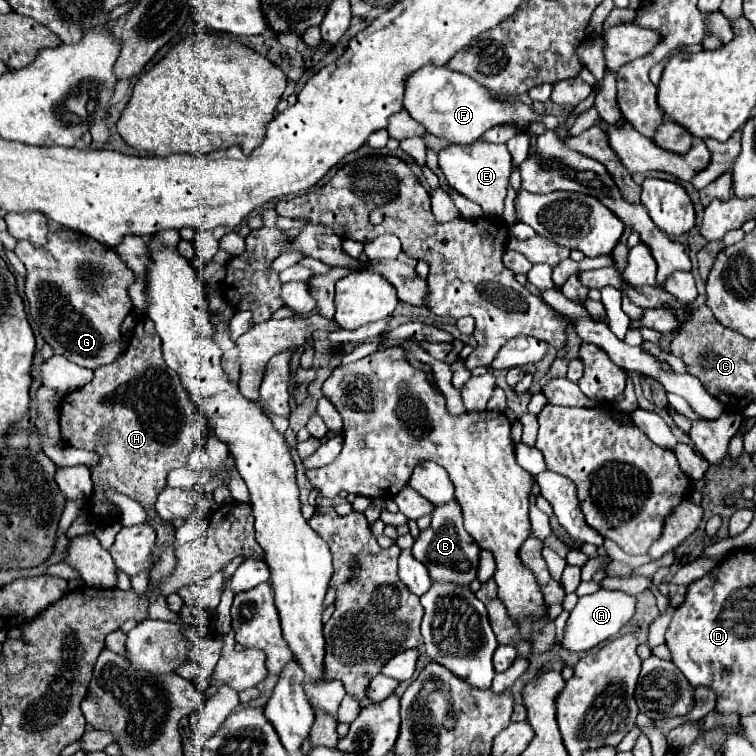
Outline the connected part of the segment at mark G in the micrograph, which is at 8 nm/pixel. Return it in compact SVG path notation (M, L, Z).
M61 228L57 232L49 232L47 244L39 248L27 244L27 240L19 240L15 246L15 254L27 268L25 298L29 302L29 314L37 324L37 330L43 336L43 340L53 348L53 354L61 354L61 356L65 354L67 360L91 370L111 364L121 352L119 350L121 322L125 320L127 314L133 312L129 286L135 280L135 274L119 260L115 250L109 248L107 254L107 248L97 240L91 240L81 232Z

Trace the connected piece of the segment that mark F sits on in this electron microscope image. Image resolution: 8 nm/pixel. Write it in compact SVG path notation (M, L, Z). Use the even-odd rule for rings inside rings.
M423 66L413 72L405 80L403 108L413 120L423 124L427 132L445 138L451 144L471 144L497 124L515 124L521 132L537 136L545 132L545 126L541 124L541 114L533 112L527 104L523 104L521 100L501 102L487 88L465 74L449 70L447 66Z

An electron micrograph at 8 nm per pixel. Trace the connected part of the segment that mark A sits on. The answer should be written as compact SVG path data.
M599 590L595 594L581 596L567 620L565 638L561 640L561 644L571 652L585 652L589 648L601 644L603 640L615 636L625 624L631 622L633 614L635 614L635 602L637 602L635 596L625 594L621 590Z

